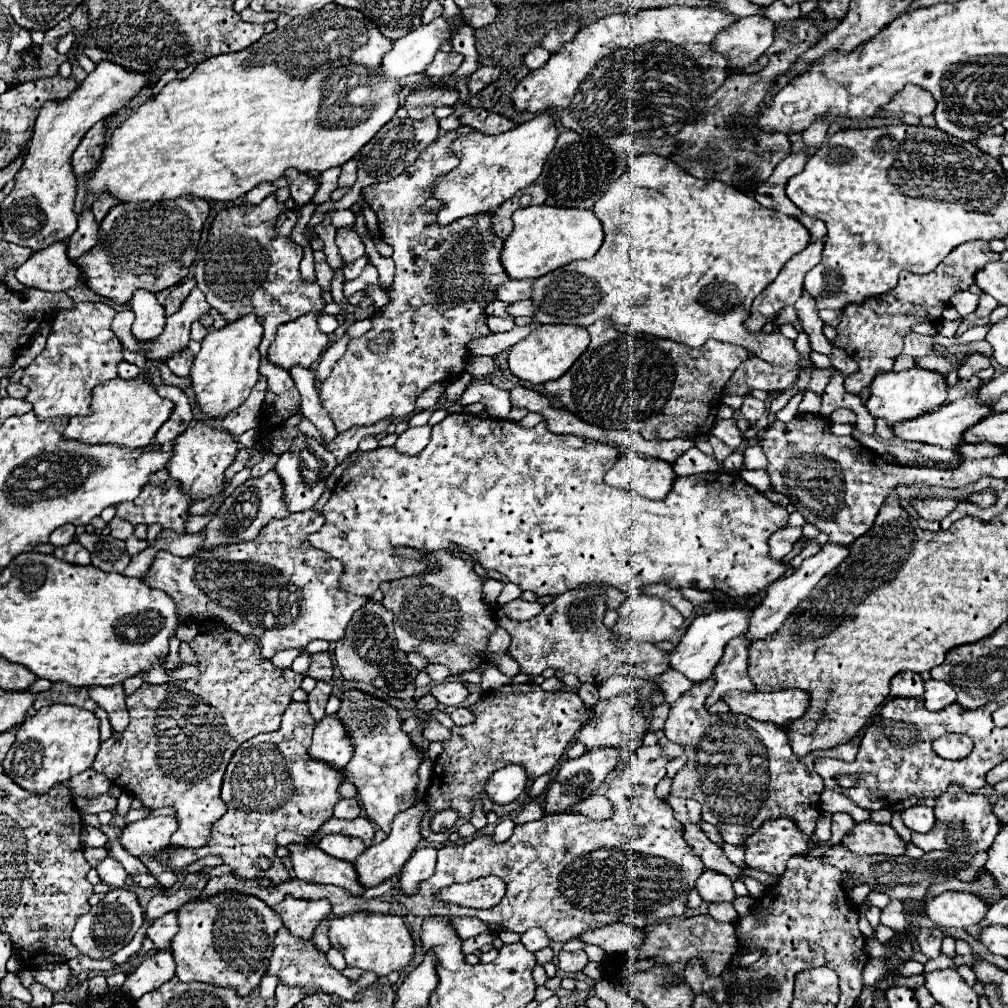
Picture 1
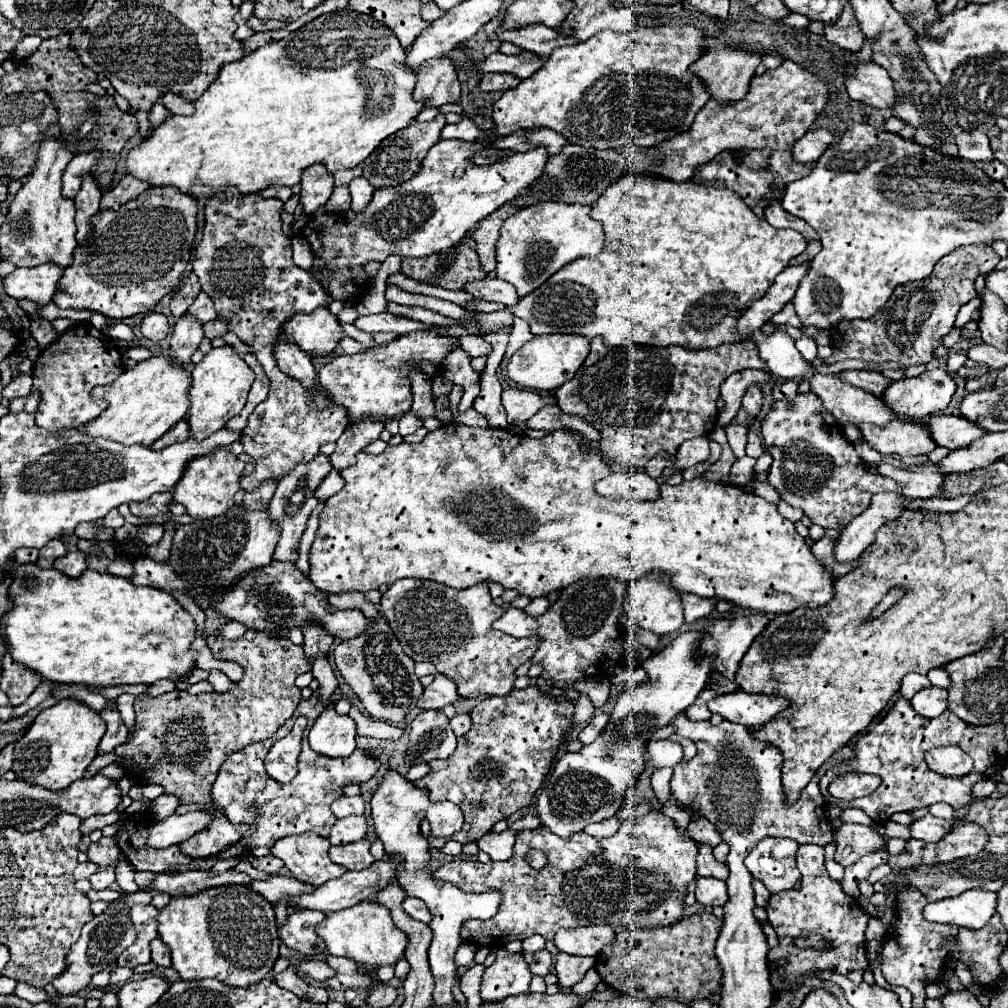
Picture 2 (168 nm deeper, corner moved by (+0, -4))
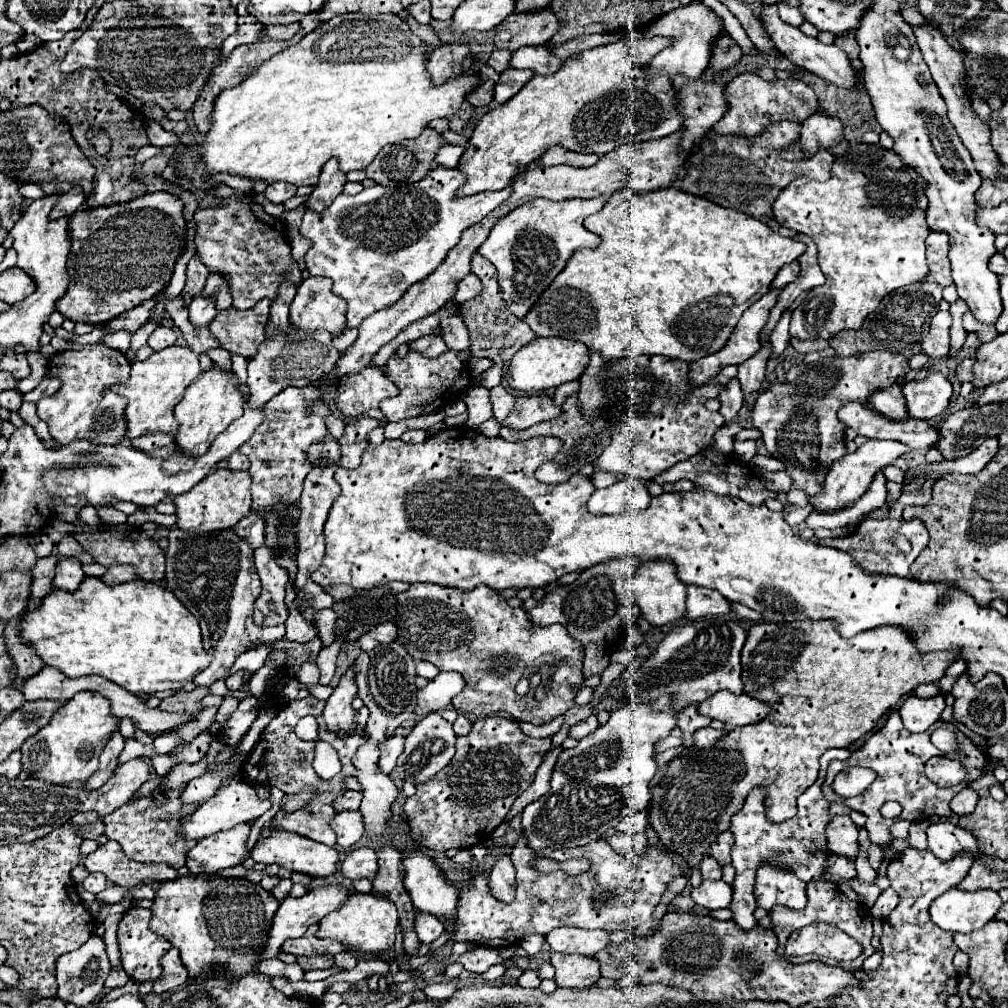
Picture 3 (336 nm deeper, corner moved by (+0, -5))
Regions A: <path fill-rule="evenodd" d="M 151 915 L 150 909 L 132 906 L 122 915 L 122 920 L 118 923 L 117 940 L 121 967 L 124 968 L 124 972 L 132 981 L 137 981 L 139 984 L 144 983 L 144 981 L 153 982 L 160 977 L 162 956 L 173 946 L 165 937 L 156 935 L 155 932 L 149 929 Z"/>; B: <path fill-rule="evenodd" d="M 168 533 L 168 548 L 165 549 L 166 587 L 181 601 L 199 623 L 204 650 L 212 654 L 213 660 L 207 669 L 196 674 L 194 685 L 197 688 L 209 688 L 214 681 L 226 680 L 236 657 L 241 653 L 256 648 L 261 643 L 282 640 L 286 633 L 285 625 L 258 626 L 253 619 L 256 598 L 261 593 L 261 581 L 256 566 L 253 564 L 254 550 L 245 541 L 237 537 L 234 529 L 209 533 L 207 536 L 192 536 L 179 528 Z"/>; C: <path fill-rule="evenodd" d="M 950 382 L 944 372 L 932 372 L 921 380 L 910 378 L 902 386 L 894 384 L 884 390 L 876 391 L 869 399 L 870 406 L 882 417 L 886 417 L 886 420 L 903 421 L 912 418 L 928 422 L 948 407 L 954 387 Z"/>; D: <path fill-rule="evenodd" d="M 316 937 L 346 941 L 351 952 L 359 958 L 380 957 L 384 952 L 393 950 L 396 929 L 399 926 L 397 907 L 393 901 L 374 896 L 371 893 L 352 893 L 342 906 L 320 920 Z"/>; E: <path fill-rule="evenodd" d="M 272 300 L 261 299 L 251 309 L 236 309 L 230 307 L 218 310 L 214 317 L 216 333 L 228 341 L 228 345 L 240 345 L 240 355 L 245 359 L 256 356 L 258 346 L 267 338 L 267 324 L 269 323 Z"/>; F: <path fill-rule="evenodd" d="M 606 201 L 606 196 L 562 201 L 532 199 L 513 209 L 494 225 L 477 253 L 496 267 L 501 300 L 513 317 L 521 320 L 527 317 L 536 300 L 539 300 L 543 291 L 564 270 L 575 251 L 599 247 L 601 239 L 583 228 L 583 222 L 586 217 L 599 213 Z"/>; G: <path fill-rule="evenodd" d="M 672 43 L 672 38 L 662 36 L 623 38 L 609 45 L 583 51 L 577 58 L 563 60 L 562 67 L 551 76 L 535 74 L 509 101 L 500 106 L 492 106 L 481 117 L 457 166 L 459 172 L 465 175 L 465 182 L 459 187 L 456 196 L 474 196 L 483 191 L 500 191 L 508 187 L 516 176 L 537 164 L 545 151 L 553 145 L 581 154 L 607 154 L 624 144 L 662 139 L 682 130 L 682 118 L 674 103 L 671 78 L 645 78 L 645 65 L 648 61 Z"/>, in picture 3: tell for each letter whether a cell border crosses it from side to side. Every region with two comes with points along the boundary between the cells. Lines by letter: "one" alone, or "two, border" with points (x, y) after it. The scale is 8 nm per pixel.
A: one
B: one
C: two, border (901, 386), (901, 394), (910, 417)
D: one
E: one
F: one
G: one

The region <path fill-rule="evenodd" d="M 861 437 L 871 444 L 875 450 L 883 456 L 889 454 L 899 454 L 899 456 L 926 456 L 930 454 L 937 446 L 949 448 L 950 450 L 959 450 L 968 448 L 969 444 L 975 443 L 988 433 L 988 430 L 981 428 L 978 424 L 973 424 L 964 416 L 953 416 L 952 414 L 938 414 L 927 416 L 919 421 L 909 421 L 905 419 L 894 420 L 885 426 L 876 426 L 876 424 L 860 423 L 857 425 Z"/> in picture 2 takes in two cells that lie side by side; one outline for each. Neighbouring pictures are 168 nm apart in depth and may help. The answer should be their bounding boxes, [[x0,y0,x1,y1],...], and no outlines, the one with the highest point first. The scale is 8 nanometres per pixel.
[[919,413,989,450],[860,419,937,456]]

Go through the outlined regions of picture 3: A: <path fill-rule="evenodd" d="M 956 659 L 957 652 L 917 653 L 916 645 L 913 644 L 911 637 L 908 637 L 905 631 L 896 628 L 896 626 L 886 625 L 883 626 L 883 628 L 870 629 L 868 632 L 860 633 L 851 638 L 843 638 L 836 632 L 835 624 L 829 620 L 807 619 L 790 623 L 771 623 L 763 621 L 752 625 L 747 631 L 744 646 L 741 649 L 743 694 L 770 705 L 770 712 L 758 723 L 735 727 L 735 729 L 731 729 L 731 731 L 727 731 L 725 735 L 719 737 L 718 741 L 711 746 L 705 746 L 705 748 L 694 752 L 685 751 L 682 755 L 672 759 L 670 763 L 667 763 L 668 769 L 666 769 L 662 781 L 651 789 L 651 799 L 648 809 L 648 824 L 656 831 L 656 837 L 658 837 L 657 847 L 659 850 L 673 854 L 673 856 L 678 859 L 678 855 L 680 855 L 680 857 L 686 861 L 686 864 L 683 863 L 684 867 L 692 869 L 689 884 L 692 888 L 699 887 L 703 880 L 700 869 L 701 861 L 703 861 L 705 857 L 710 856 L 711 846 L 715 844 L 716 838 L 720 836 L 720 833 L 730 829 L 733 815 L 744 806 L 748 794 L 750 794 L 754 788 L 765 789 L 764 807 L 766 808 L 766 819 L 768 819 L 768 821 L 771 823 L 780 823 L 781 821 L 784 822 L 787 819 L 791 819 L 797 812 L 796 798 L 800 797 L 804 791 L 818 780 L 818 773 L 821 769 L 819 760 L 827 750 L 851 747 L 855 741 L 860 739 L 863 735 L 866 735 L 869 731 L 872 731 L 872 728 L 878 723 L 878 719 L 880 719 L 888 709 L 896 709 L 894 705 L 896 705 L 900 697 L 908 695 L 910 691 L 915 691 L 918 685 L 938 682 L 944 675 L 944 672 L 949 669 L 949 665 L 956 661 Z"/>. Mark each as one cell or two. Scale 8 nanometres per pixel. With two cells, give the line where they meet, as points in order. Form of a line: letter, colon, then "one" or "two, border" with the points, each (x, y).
A: one

